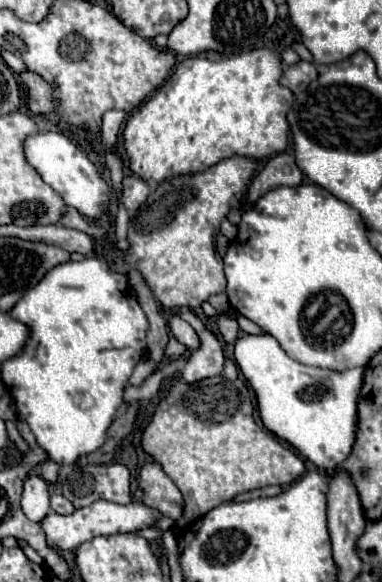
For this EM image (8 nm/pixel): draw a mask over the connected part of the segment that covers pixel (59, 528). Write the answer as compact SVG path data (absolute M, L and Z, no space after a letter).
M95 501L87 507L75 509L71 515L59 515L59 513L49 513L45 515L45 521L41 521L41 529L45 531L47 545L51 549L59 551L75 551L81 543L97 537L97 535L113 535L113 533L131 533L143 527L151 527L155 519L159 519L161 513L141 505L141 503L129 503L129 505L117 505L111 501Z

